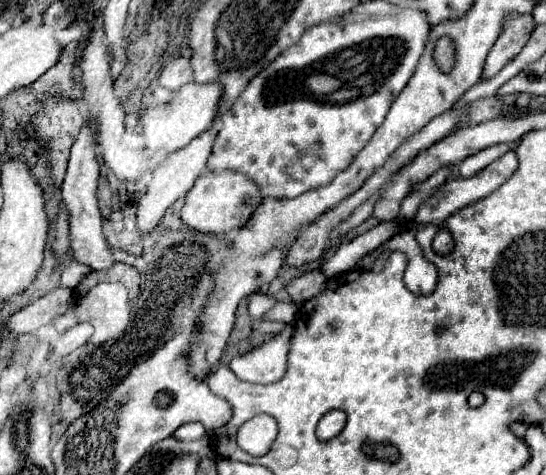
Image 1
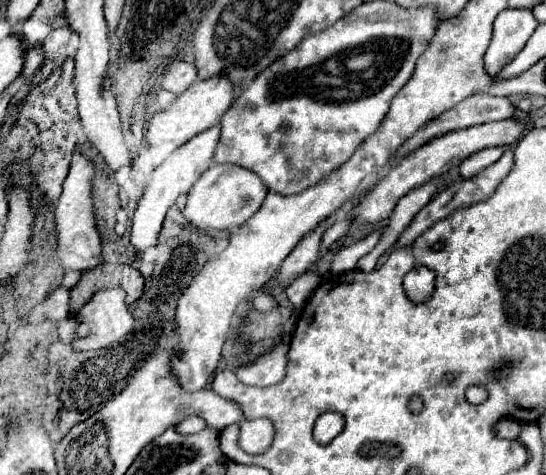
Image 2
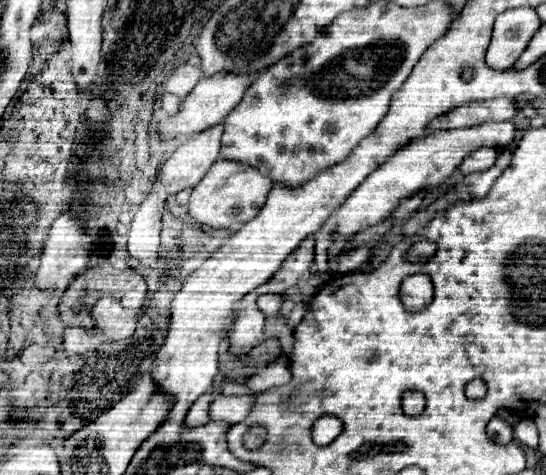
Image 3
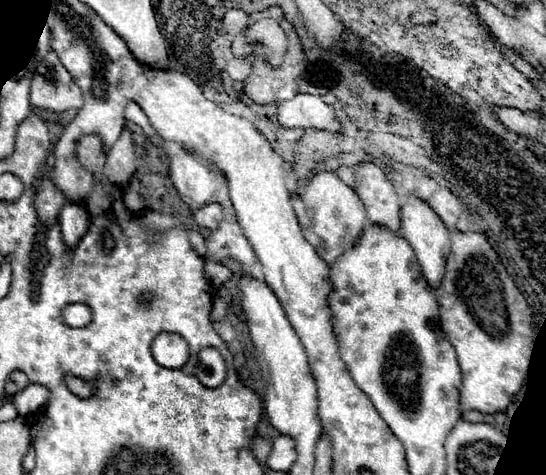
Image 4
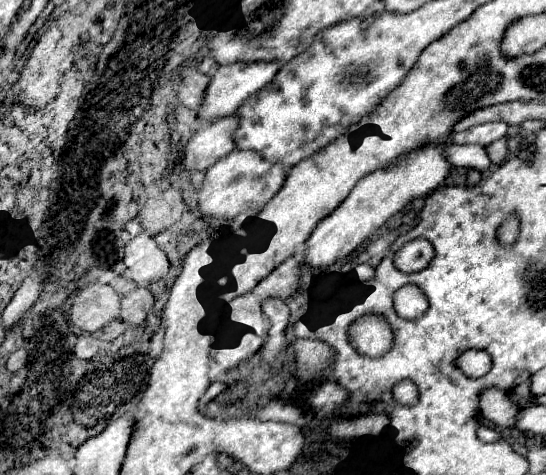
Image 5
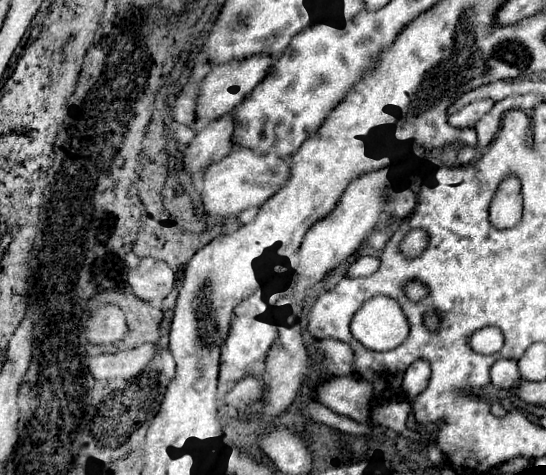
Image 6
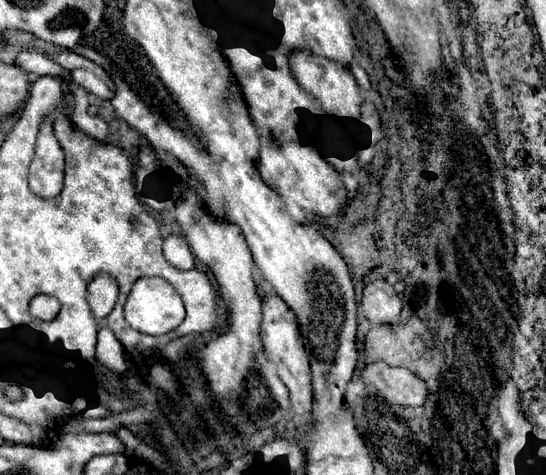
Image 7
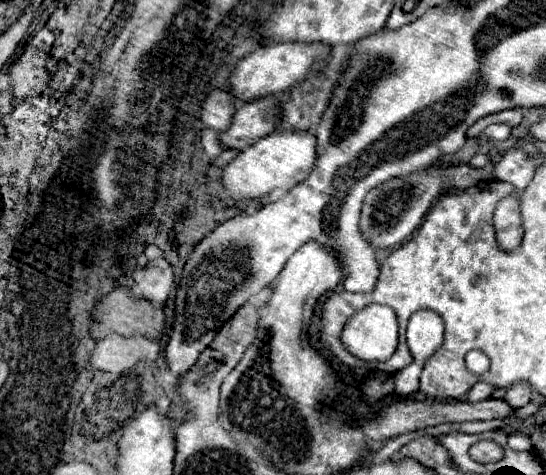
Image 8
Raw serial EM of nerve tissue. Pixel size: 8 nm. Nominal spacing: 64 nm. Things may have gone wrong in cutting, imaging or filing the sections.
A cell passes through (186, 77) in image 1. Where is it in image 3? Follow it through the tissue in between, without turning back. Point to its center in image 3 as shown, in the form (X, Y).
(182, 81)

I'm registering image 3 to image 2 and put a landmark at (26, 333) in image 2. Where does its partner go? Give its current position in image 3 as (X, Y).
(26, 333)

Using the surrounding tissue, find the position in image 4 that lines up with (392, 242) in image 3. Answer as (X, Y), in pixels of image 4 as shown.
(230, 348)

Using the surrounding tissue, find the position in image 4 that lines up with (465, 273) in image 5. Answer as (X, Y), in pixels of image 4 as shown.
(177, 407)

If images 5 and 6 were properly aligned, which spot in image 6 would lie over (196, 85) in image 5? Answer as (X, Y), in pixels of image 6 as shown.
(181, 93)

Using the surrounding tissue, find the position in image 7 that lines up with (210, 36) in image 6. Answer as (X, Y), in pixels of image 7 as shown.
(364, 48)

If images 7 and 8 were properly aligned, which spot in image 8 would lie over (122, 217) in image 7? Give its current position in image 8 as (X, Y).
(423, 255)

